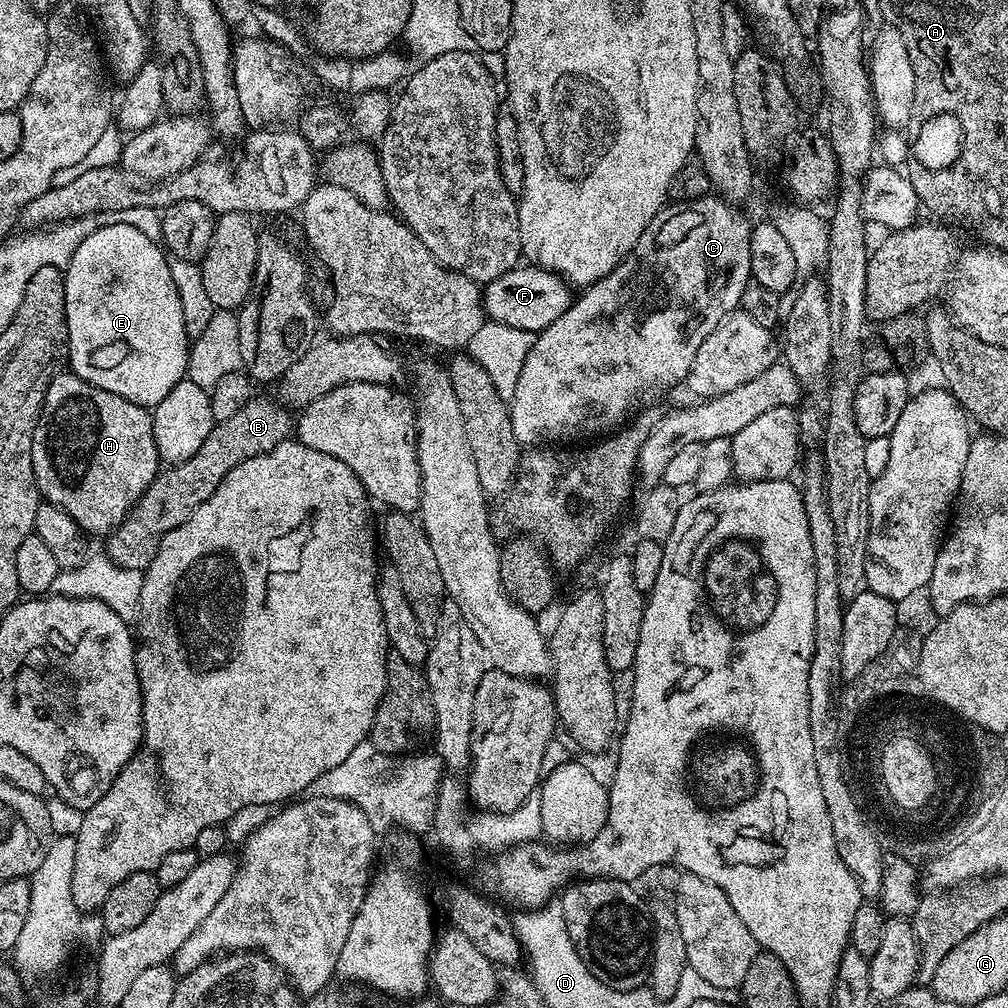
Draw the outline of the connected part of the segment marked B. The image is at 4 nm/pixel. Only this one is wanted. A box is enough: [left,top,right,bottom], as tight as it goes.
[107,396,293,570]

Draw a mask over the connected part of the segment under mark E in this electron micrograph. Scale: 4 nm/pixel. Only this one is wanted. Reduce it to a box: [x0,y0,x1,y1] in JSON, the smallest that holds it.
[63,223,190,406]

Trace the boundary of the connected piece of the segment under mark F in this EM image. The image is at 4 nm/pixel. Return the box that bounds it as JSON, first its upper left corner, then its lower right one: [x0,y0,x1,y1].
[483,266,574,334]

